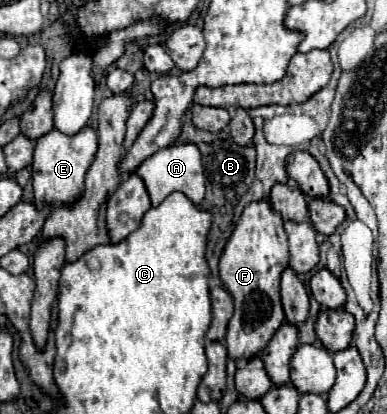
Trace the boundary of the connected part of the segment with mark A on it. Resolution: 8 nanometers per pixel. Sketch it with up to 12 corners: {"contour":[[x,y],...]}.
{"contour":[[195,143],[159,149],[137,167],[153,207],[173,191],[197,205],[205,169]]}

